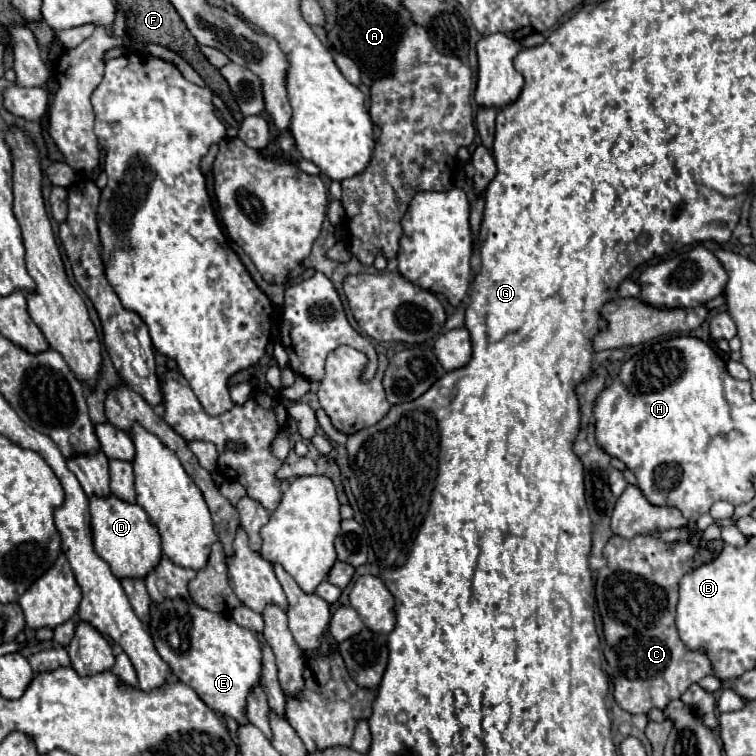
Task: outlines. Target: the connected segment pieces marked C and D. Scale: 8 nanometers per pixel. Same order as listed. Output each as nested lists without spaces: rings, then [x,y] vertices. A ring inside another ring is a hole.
[[[638,535],[632,539],[610,537],[604,547],[606,567],[596,575],[596,603],[604,631],[604,655],[612,669],[614,699],[628,713],[648,713],[652,707],[664,709],[670,701],[678,699],[692,683],[712,675],[712,665],[706,655],[690,651],[678,637],[674,615],[678,603],[678,581],[692,571],[692,557],[696,549],[690,543],[666,543],[650,535]]]
[[[114,495],[108,499],[90,497],[90,515],[94,549],[118,579],[146,579],[146,575],[158,567],[162,559],[160,535],[142,507],[130,505]]]

